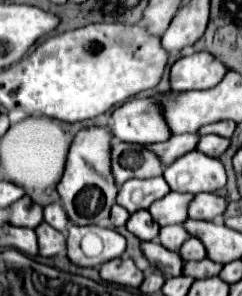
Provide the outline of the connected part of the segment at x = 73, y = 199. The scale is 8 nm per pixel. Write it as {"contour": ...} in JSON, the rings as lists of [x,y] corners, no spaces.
{"contour":[[[90,126],[80,130],[70,146],[66,170],[58,184],[58,194],[62,200],[62,206],[70,218],[70,222],[78,226],[86,224],[100,224],[102,220],[108,220],[110,208],[116,202],[118,186],[112,176],[110,168],[110,150],[112,150],[112,132],[104,126]]]}

